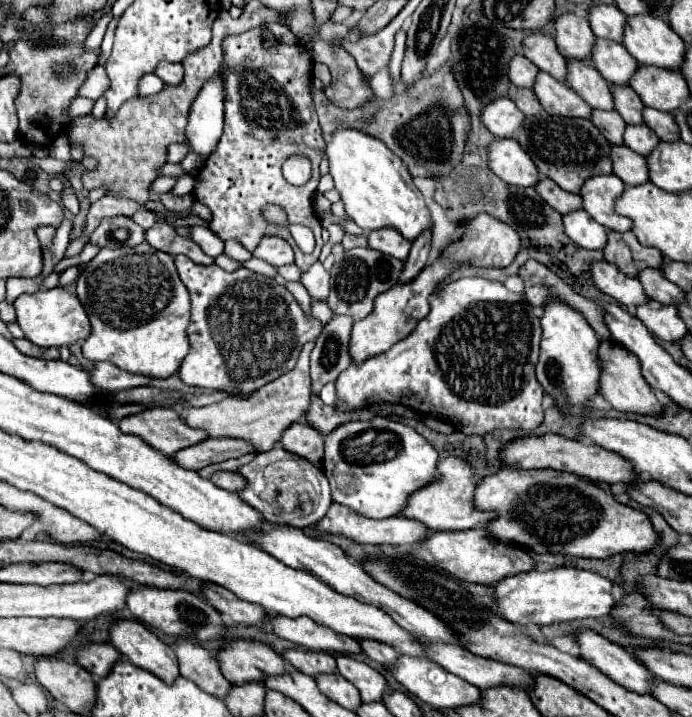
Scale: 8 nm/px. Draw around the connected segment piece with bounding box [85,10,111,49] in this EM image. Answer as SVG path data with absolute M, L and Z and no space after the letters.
M111 10L107 12L107 16L103 16L103 18L97 23L97 26L95 26L95 28L93 28L91 33L88 35L87 39L85 40L85 46L87 49L96 49L100 47L110 21Z

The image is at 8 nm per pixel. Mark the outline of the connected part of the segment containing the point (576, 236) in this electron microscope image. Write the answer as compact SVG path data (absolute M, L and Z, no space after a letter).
M585 210L565 214L563 224L565 224L567 236L577 246L587 250L603 250L607 246L609 230L605 226L599 226Z

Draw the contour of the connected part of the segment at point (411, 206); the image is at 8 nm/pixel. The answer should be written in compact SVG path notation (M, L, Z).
M337 128L327 140L325 156L329 160L329 174L335 180L335 190L341 194L347 216L351 216L351 220L365 232L391 226L397 228L407 240L413 240L417 234L433 226L425 200L413 184L413 176L407 166L403 166L403 162L391 154L379 138L363 134L355 128Z

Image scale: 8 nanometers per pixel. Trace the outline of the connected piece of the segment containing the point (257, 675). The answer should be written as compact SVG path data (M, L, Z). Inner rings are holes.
M235 640L227 644L225 650L219 652L217 660L223 676L235 686L263 682L267 676L287 674L287 664L281 654L253 640Z

